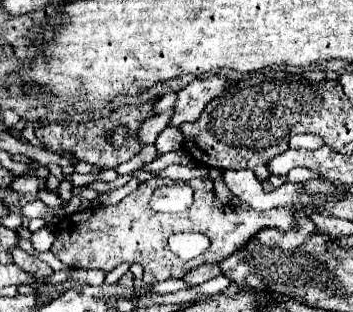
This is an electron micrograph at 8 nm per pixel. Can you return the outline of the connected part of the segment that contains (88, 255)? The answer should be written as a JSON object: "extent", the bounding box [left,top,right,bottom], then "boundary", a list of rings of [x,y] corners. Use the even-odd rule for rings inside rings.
{"extent":[53,179,297,285],"boundary":[[[151,179],[141,183],[131,195],[127,195],[121,203],[113,207],[89,207],[85,211],[67,215],[65,221],[61,221],[55,229],[55,243],[53,243],[53,255],[61,259],[67,267],[85,267],[85,269],[101,269],[105,273],[113,271],[121,263],[139,263],[143,265],[143,283],[153,285],[165,279],[173,277],[185,277],[191,269],[199,267],[201,263],[219,263],[229,253],[237,253],[237,249],[243,249],[243,245],[249,243],[253,235],[257,235],[261,229],[277,227],[281,231],[293,231],[297,229],[297,205],[285,205],[275,207],[269,211],[257,211],[257,209],[241,209],[235,205],[223,205],[219,199],[215,199],[201,179],[191,179],[187,185],[195,189],[195,203],[185,209],[183,213],[157,213],[149,207],[151,195],[165,185],[175,185],[173,179]],[[173,233],[203,233],[209,237],[211,245],[209,249],[191,261],[177,259],[175,253],[169,251],[167,239]]]}

